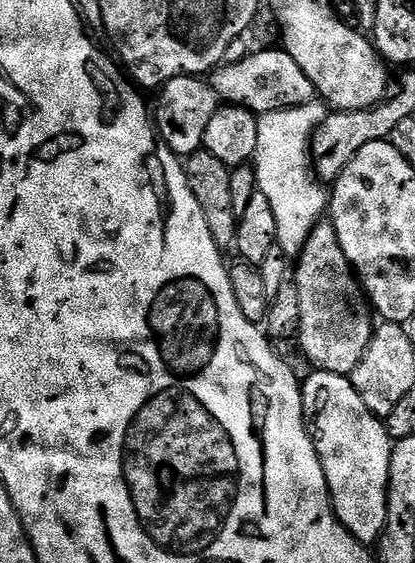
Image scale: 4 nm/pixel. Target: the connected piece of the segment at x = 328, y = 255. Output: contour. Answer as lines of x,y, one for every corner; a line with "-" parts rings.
329,221
317,223
306,244
296,256
298,268
292,271
296,289
300,289
300,333
297,346
302,347
311,368
349,376
360,365
376,326
364,288
354,274
354,266
340,249
340,237

